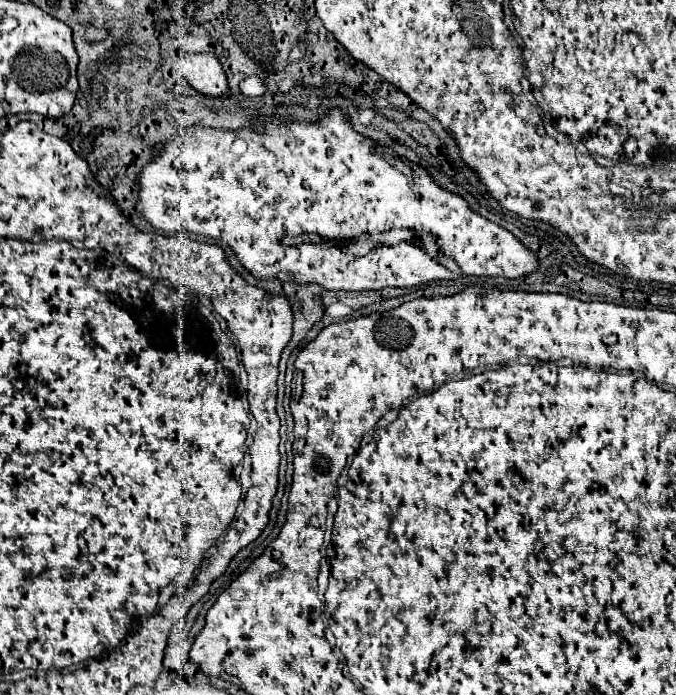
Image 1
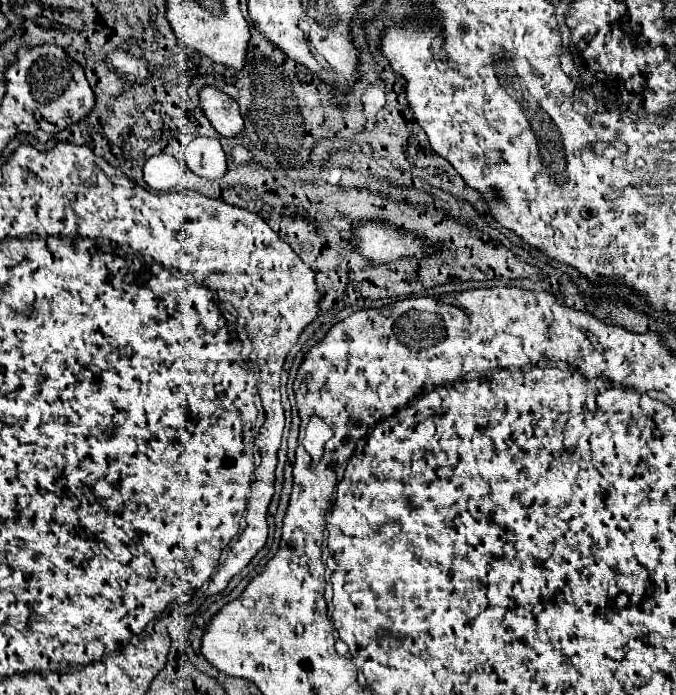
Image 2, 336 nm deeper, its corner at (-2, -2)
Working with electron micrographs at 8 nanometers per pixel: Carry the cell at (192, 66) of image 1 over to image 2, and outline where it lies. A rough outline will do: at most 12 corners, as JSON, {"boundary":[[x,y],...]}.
{"boundary":[[214,87],[200,91],[204,115],[220,135],[244,129],[238,105]]}

